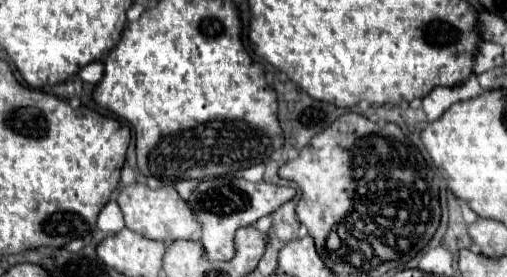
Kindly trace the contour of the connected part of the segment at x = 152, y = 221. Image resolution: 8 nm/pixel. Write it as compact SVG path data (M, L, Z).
M133 183L133 185L127 185L119 191L117 205L123 211L125 227L139 233L139 235L145 235L149 239L155 239L161 243L171 243L177 239L191 239L193 235L199 233L199 223L195 221L193 211L177 195L177 191L173 187L149 189L147 185Z

